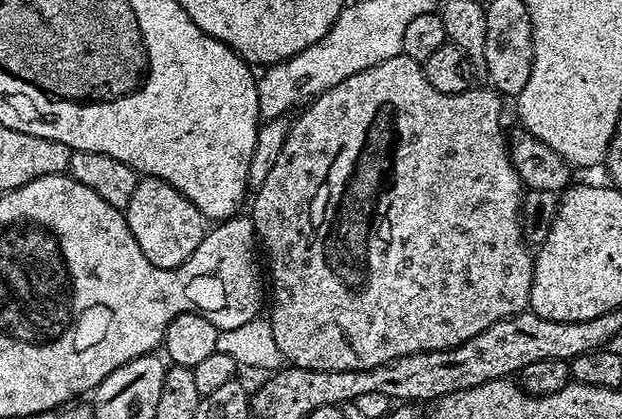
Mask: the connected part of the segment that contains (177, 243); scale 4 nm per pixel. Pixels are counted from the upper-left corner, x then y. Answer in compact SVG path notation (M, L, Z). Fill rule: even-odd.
M150 177L140 178L125 214L133 237L137 237L137 245L141 245L141 253L149 257L153 266L161 269L173 269L186 261L209 230L208 220L203 218L193 201L177 193L173 185Z

